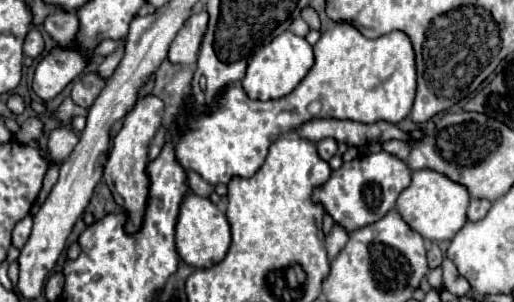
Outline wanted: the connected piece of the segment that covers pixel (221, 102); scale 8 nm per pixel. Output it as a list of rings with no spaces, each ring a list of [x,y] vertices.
[[[335,22],[333,28],[321,34],[321,38],[313,48],[315,48],[313,68],[307,72],[307,76],[297,84],[293,92],[289,92],[279,100],[269,100],[269,102],[249,100],[247,94],[243,94],[241,84],[229,84],[215,98],[211,112],[207,110],[187,112],[183,104],[179,104],[179,114],[175,114],[179,128],[175,136],[177,162],[185,170],[195,170],[197,174],[201,174],[209,184],[227,184],[233,176],[249,178],[251,174],[255,174],[255,170],[263,164],[263,158],[267,156],[267,146],[281,134],[291,132],[295,126],[301,126],[307,120],[339,118],[339,120],[357,120],[363,124],[385,120],[397,124],[409,116],[417,90],[417,70],[415,70],[413,44],[405,32],[395,30],[385,36],[369,40],[353,24]]]

